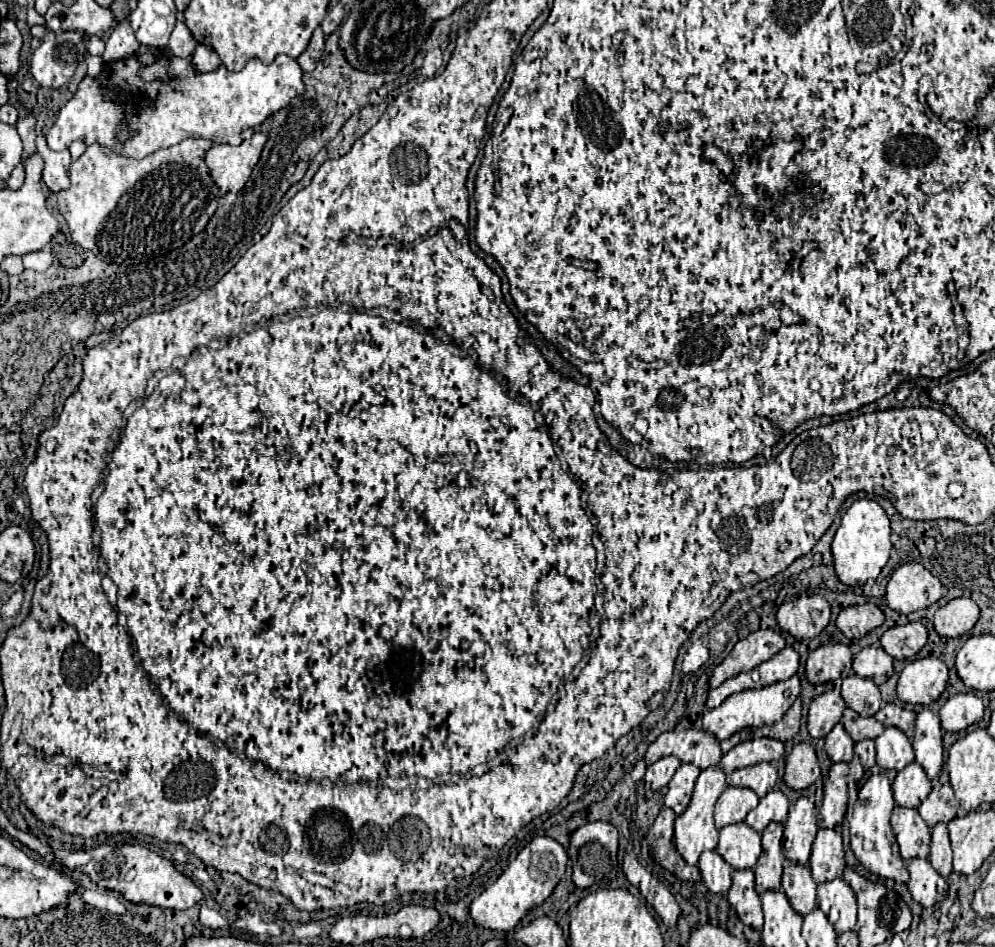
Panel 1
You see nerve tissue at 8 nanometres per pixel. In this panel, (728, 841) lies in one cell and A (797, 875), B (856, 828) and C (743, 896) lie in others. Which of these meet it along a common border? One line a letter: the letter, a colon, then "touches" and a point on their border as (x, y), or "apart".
A: apart
B: apart
C: touches (742, 869)

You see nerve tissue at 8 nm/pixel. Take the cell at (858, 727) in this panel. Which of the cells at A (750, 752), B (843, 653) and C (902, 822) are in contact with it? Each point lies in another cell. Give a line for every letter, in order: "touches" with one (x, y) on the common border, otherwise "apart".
A: apart
B: apart
C: apart

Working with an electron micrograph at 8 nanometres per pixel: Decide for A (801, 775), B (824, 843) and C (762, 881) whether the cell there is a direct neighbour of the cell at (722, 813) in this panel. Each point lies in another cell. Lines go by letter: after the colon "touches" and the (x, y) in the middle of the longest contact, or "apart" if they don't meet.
A: apart
B: apart
C: apart

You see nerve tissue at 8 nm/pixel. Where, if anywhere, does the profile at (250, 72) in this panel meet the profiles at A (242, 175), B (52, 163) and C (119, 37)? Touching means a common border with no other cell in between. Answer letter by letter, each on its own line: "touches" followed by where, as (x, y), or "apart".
A: touches (229, 144)
B: touches (51, 148)
C: touches (120, 57)

